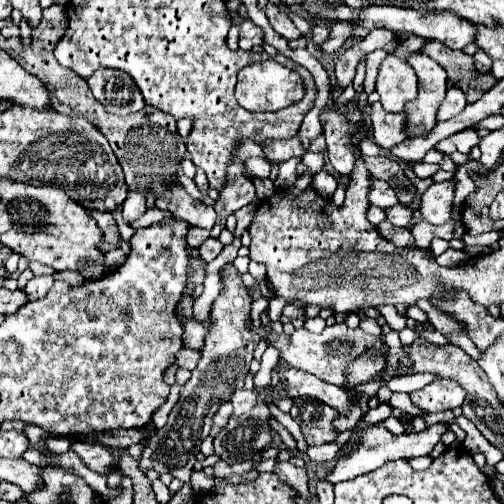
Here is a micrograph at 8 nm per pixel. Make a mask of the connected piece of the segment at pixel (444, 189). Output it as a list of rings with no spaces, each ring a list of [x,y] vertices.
[[[450,180],[450,182],[442,182],[442,184],[432,184],[422,194],[420,212],[426,222],[446,224],[446,222],[453,220],[452,190],[454,190],[454,184]]]

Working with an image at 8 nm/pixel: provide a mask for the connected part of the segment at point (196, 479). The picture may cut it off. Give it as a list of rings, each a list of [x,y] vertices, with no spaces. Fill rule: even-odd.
[[[192,471],[191,485],[195,493],[207,493],[215,486],[215,479],[205,475],[203,471]]]

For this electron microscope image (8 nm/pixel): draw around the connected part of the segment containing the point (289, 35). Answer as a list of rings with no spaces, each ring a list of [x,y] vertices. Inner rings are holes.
[[[268,4],[266,16],[268,16],[272,28],[274,28],[280,36],[284,36],[286,40],[294,40],[294,38],[300,38],[300,36],[302,36],[300,30],[294,26],[294,22],[292,22],[288,16],[284,16],[274,4]]]

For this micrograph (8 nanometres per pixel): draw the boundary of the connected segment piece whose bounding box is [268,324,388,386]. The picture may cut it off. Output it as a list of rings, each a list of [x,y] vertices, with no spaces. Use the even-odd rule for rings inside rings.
[[[346,324],[326,326],[324,332],[320,332],[320,334],[312,334],[306,328],[298,328],[288,338],[268,338],[268,340],[272,342],[272,346],[276,346],[280,350],[280,358],[284,358],[290,366],[294,366],[298,370],[306,370],[330,384],[344,386],[344,366],[348,366],[348,362],[354,362],[360,354],[364,354],[364,350],[368,350],[368,346],[384,346],[384,362],[386,362],[384,370],[388,370],[388,360],[386,360],[388,346],[382,340],[382,336],[366,334],[360,328],[350,330]]]

